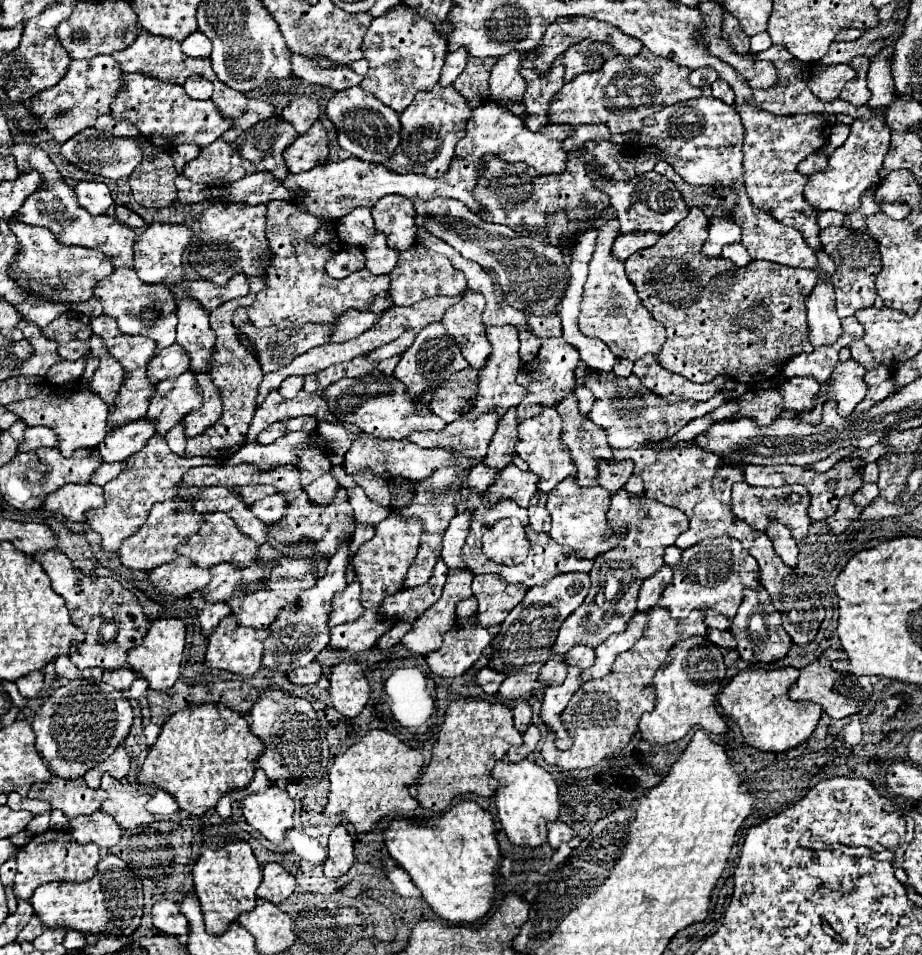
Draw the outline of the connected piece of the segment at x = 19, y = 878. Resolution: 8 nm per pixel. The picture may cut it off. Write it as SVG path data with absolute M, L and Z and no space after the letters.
M30 842L18 850L18 872L14 878L14 894L20 900L30 900L34 890L48 882L86 882L96 874L100 862L100 848L96 844L76 844L76 842Z

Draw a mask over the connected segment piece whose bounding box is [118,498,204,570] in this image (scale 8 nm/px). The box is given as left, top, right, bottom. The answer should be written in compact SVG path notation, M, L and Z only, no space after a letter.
M174 498L154 504L146 524L120 546L120 562L130 570L152 570L154 566L170 564L172 560L176 560L176 546L188 536L192 536L192 532L200 528L202 520L204 514L198 514L194 508L188 508L188 504L184 504L182 500Z

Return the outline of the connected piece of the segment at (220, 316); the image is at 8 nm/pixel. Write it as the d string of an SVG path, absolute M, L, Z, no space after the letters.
M248 276L250 282L250 294L240 298L240 300L232 300L228 304L222 304L220 308L216 308L214 312L210 312L210 328L214 330L216 336L224 336L220 346L214 350L212 354L212 362L210 362L210 378L214 382L214 386L220 390L222 396L222 418L220 422L216 422L212 428L208 428L208 432L204 436L196 436L192 440L186 442L186 456L210 456L210 458L224 458L230 452L238 452L244 442L246 442L246 432L250 426L250 420L254 416L256 410L256 396L258 396L258 386L262 382L264 372L260 370L260 366L256 364L256 358L252 352L246 350L246 346L240 344L240 340L236 338L236 328L232 326L232 316L236 308L248 308L256 298L256 294L260 288L264 288L264 278L260 276Z

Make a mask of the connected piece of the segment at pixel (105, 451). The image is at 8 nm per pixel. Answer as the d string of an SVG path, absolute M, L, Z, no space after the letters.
M138 420L136 424L126 424L124 428L118 428L118 432L108 432L108 436L96 446L104 462L124 462L132 454L140 452L148 438L154 436L152 424L148 420Z

